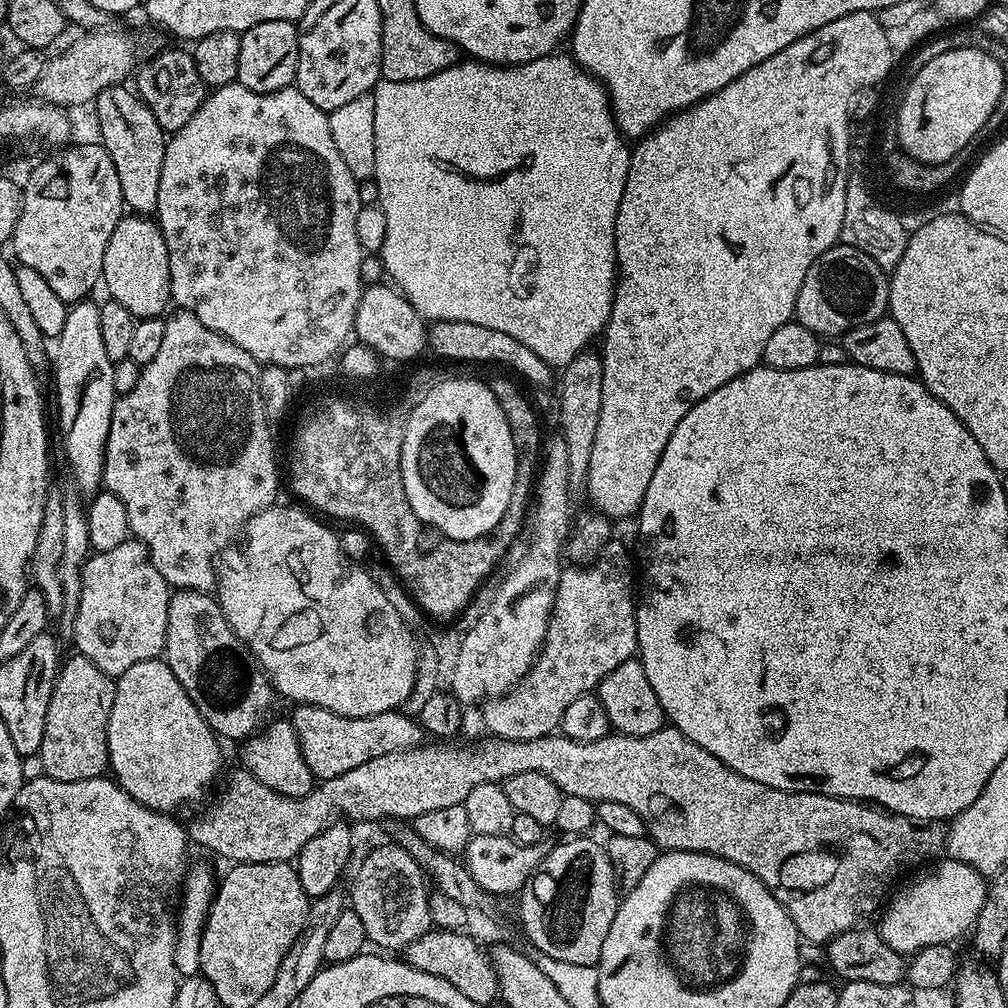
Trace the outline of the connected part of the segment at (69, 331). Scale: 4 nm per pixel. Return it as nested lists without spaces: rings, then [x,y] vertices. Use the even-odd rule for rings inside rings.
[[[85,298],[68,308],[65,326],[59,337],[54,340],[54,351],[50,356],[50,372],[56,375],[56,404],[60,407],[60,434],[64,438],[64,456],[72,467],[71,479],[77,489],[84,494],[92,494],[104,482],[104,451],[110,434],[110,418],[117,402],[114,390],[114,361],[106,354],[102,342],[100,324],[100,304],[92,298]]]

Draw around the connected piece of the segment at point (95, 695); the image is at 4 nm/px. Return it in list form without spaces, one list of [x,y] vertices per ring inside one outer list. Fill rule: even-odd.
[[[79,654],[61,663],[56,674],[56,685],[50,698],[50,710],[46,710],[46,734],[42,738],[42,746],[38,755],[42,758],[44,775],[54,778],[58,782],[74,782],[75,780],[89,780],[95,776],[105,775],[108,766],[108,723],[110,710],[114,706],[116,697],[116,681],[107,676],[90,658]]]

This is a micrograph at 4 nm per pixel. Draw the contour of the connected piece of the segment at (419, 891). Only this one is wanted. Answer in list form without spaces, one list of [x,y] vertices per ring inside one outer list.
[[[384,842],[381,848],[374,849],[361,862],[360,869],[357,870],[356,877],[352,880],[350,908],[351,911],[358,914],[358,918],[362,918],[362,926],[366,926],[369,941],[373,945],[376,943],[380,947],[377,949],[392,950],[388,948],[400,948],[400,950],[406,950],[410,946],[410,942],[422,938],[422,934],[426,934],[433,927],[430,918],[430,906],[428,905],[429,895],[430,888],[426,883],[424,872],[414,862],[414,858],[406,850],[400,848],[399,845]]]

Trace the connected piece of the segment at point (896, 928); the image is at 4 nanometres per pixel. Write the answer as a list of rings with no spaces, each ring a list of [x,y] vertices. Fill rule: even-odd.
[[[944,858],[937,868],[932,868],[921,880],[904,888],[892,901],[887,901],[883,909],[884,917],[878,923],[880,937],[890,946],[890,950],[901,954],[911,954],[926,946],[951,945],[959,936],[967,937],[976,927],[978,910],[986,902],[989,881],[974,866]]]

